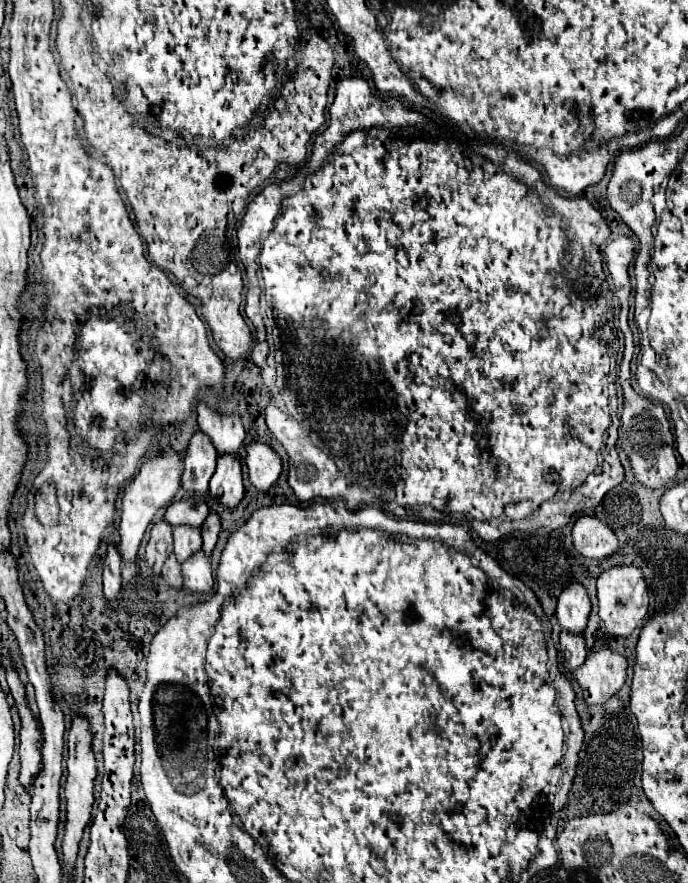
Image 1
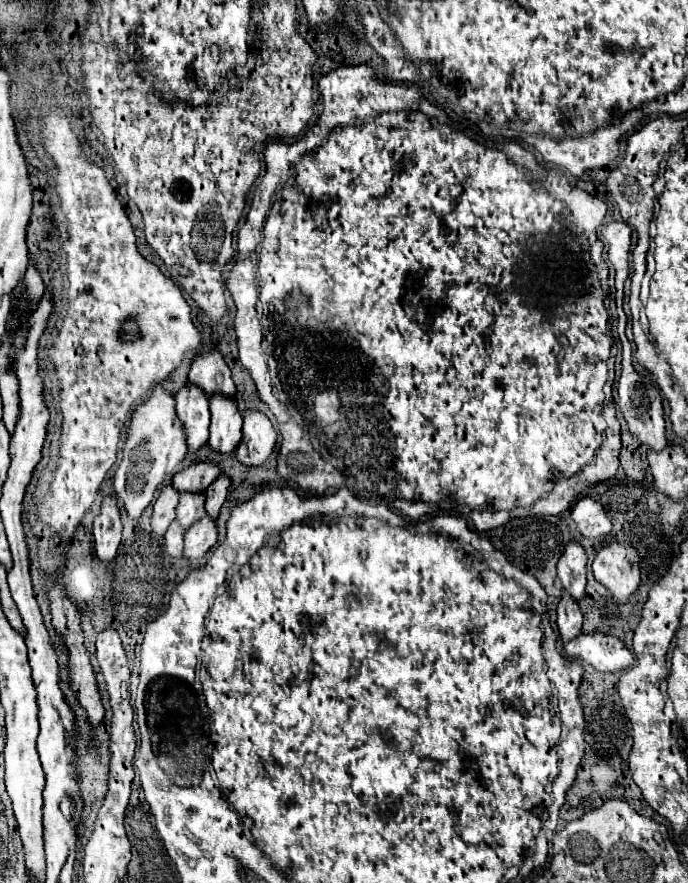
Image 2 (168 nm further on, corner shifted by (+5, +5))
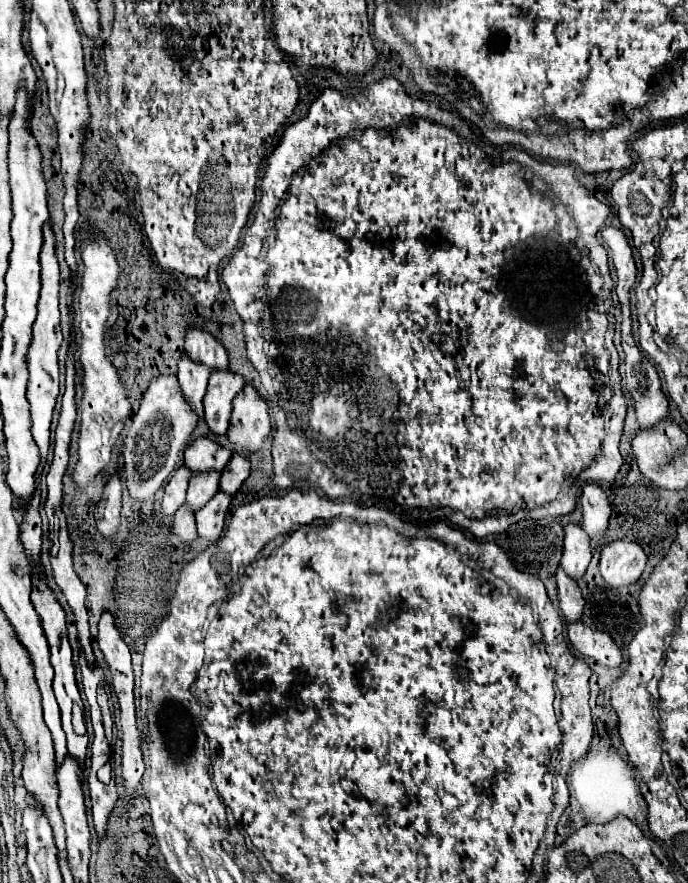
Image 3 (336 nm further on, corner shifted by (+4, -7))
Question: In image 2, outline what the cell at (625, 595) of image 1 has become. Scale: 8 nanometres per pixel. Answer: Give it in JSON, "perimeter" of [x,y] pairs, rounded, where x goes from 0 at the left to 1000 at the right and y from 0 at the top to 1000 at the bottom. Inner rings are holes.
{"perimeter":[[[910,613],[884,615],[881,619],[875,619],[869,624],[869,629],[860,638],[860,647],[863,647],[866,658],[872,658],[892,674],[892,681],[907,683],[930,663],[930,631],[927,631],[927,624]]]}

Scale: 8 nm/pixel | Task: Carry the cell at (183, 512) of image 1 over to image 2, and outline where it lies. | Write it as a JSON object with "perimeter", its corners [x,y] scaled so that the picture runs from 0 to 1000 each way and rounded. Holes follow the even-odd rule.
{"perimeter":[[[285,522],[276,529],[259,533],[250,542],[253,554],[259,556],[297,556],[320,538],[320,531],[305,522]]]}

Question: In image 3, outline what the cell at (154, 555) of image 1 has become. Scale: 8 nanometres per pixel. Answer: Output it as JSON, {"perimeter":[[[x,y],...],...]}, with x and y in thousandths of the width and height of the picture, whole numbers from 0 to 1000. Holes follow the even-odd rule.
{"perimeter":[[[257,531],[251,536],[251,540],[246,542],[243,552],[240,552],[240,563],[234,570],[234,581],[243,586],[251,586],[254,579],[269,570],[269,558],[272,558],[272,549],[275,549],[278,536],[272,536],[272,531]]]}

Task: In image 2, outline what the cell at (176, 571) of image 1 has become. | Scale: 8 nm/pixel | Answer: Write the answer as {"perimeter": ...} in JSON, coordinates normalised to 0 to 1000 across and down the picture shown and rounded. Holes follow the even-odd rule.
{"perimeter":[[[259,590],[247,592],[247,599],[241,601],[238,613],[241,613],[241,624],[247,629],[253,629],[253,631],[265,629],[265,622],[267,622],[267,599],[265,599],[265,595],[259,595]]]}

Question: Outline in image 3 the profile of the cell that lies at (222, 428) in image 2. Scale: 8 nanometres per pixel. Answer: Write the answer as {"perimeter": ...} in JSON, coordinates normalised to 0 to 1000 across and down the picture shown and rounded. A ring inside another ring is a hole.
{"perimeter":[[[307,422],[301,450],[295,452],[298,459],[298,477],[304,481],[304,490],[310,495],[327,495],[336,484],[336,465],[339,452],[353,441],[353,429],[342,422]]]}

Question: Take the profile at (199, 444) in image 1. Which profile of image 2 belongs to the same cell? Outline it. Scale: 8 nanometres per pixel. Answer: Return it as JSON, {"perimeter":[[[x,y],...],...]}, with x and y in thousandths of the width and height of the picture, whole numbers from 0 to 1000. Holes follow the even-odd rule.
{"perimeter":[[[270,436],[256,445],[256,468],[270,484],[270,502],[276,511],[288,511],[302,502],[302,450],[285,436]]]}

